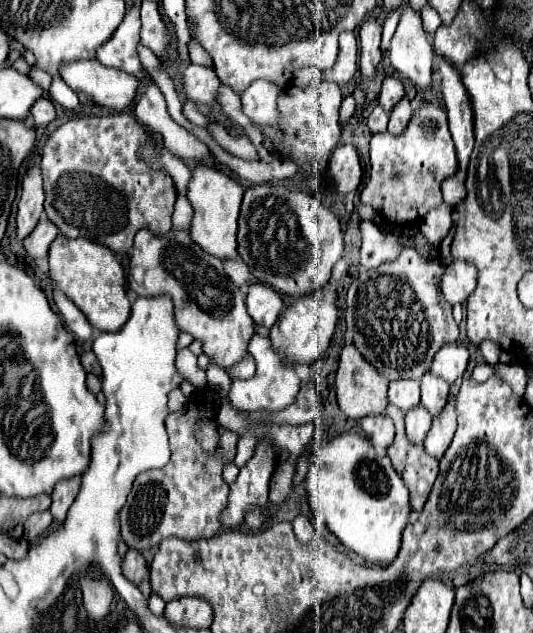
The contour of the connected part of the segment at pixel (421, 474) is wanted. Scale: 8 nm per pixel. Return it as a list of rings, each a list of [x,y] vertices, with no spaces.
[[[387,405],[387,415],[395,421],[395,441],[387,449],[387,457],[391,459],[395,471],[403,479],[409,489],[409,505],[413,511],[421,511],[427,495],[431,493],[435,475],[439,471],[437,459],[429,457],[421,445],[413,445],[405,435],[403,413],[393,405]]]

